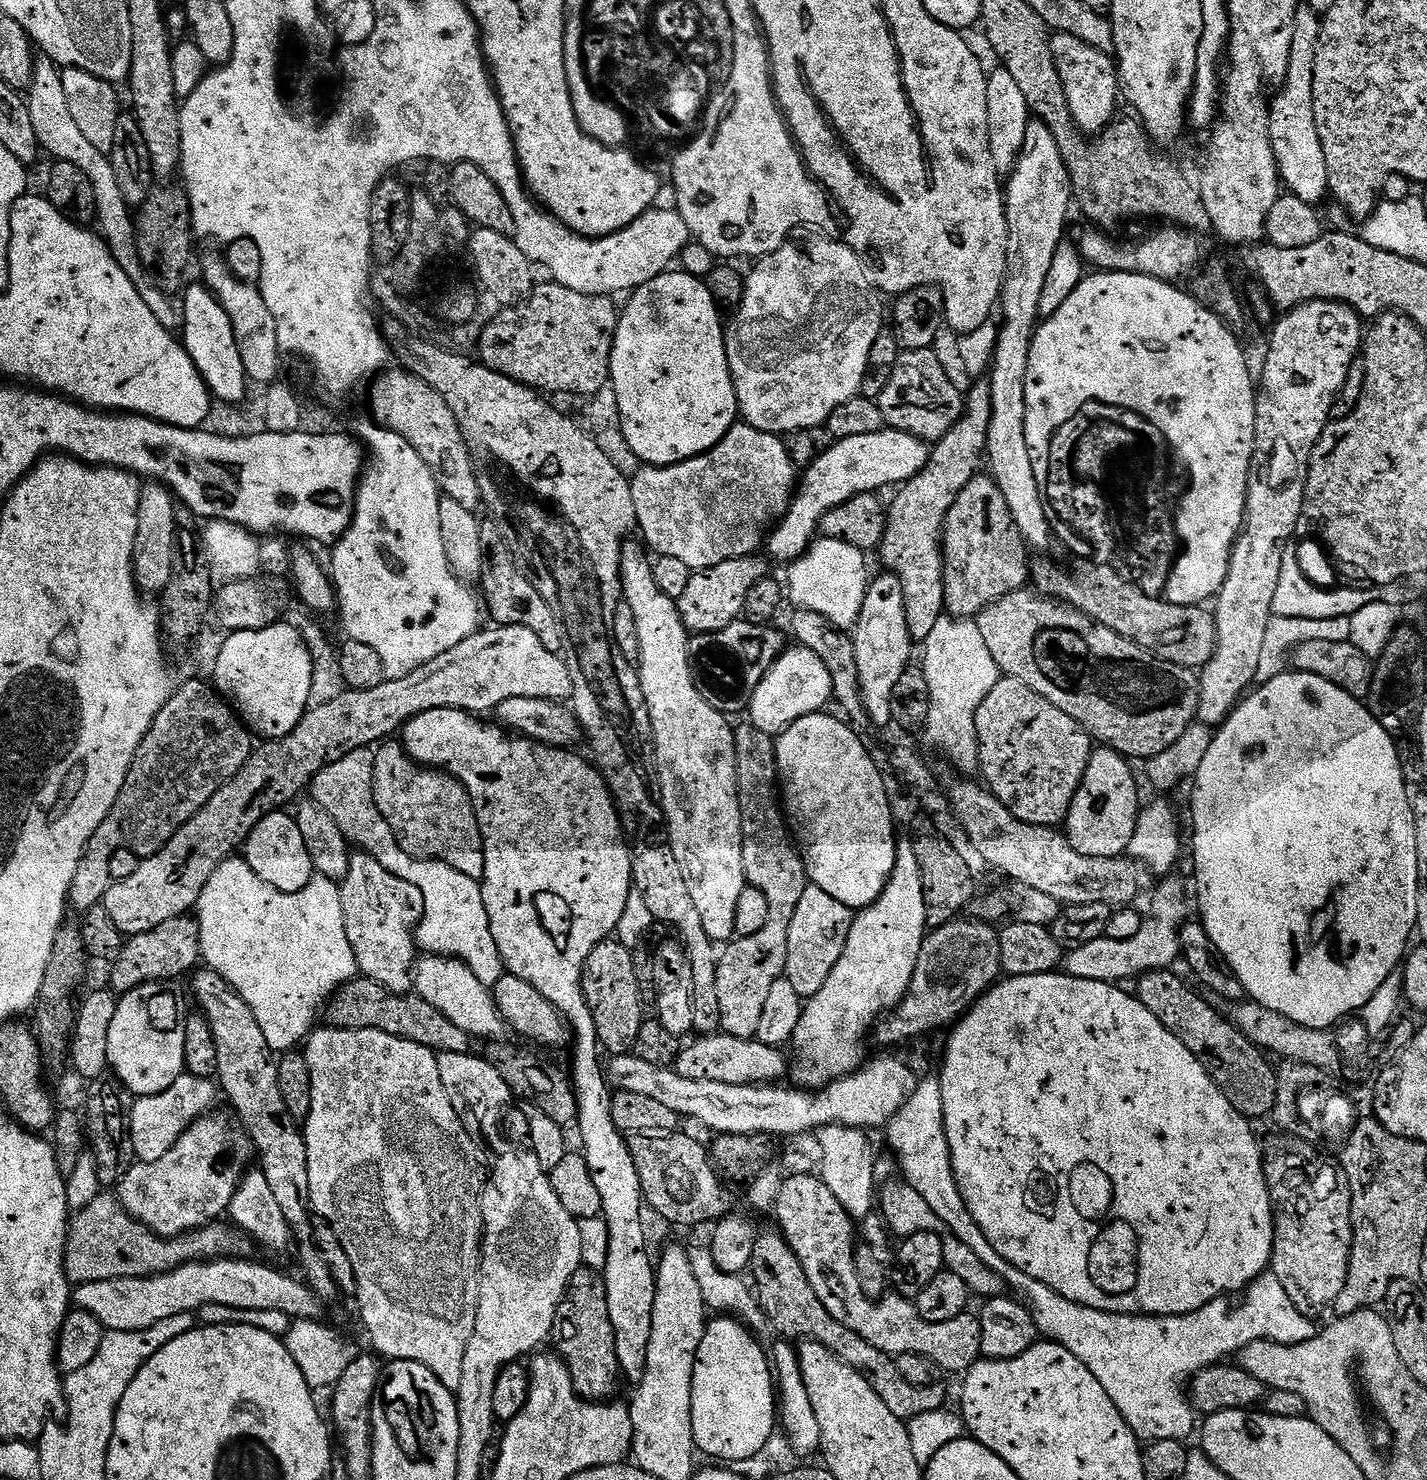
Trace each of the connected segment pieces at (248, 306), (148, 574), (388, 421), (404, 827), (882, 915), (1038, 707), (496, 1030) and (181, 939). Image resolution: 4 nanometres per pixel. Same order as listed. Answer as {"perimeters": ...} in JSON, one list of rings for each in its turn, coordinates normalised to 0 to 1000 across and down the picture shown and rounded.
{"perimeters":[[[[156,172],[146,173],[143,176],[143,194],[153,201],[156,209],[161,212],[161,220],[164,220],[164,228],[167,231],[167,239],[170,239],[170,247],[177,260],[187,261],[194,259],[196,251],[198,239],[195,234],[195,220],[192,220],[192,212],[189,212],[189,207],[186,207],[186,201],[181,194],[170,191],[160,181],[159,175]]],[[[104,326],[99,329],[97,336],[97,361],[94,364],[93,375],[93,390],[95,391],[96,398],[102,401],[114,401],[119,393],[122,385],[122,369],[123,368],[123,343],[125,339],[114,327]]],[[[270,250],[260,257],[260,283],[267,289],[273,289],[276,293],[285,296],[285,299],[287,299],[287,301],[293,304],[293,309],[296,309],[296,312],[301,315],[311,335],[318,336],[318,339],[322,339],[327,345],[336,347],[338,339],[335,323],[332,320],[329,304],[324,296],[321,282],[318,282],[318,277],[315,277],[313,269],[307,266],[307,264],[296,258],[296,255],[289,254],[285,250],[275,251]]],[[[267,502],[263,506],[262,510],[263,512],[261,529],[262,542],[268,553],[273,555],[273,561],[276,561],[276,566],[279,572],[285,574],[285,577],[287,577],[291,581],[309,581],[313,582],[313,585],[318,585],[318,588],[324,588],[327,593],[338,595],[341,585],[339,570],[335,558],[335,553],[332,550],[331,540],[325,530],[310,520],[298,519],[297,517],[292,516],[283,507],[282,502]]],[[[631,567],[621,601],[609,614],[598,618],[593,642],[587,647],[587,653],[582,655],[582,661],[579,661],[580,670],[566,674],[559,696],[554,703],[554,708],[558,710],[558,716],[556,714],[554,719],[554,730],[555,727],[554,732],[559,736],[577,736],[606,721],[608,703],[610,705],[615,690],[631,679],[638,669],[650,627],[643,577],[638,567]]],[[[701,456],[697,466],[694,466],[688,477],[685,477],[684,495],[687,505],[685,522],[690,524],[689,529],[695,537],[699,539],[716,555],[727,557],[729,559],[745,557],[767,507],[767,501],[762,494],[753,488],[750,482],[744,482],[741,477],[733,474],[733,472],[722,466],[722,464],[713,461],[713,458]]],[[[302,645],[295,645],[289,655],[289,666],[291,672],[301,677],[304,682],[315,688],[315,691],[318,691],[321,696],[327,697],[329,701],[337,700],[339,703],[345,703],[355,697],[354,691],[349,685],[343,666],[335,664],[335,661],[332,661],[332,658],[323,649]]],[[[134,618],[119,620],[119,623],[114,623],[114,626],[108,626],[108,628],[102,628],[88,637],[84,647],[77,651],[78,654],[77,668],[79,671],[86,672],[100,665],[123,664],[125,663],[125,659],[131,660],[141,649],[140,626],[137,621]]]]}

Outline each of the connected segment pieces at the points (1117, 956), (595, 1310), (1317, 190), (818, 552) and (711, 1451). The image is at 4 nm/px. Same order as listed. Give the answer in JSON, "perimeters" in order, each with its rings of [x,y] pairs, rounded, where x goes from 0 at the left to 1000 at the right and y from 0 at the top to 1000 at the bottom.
{"perimeters":[[[[821,591],[818,593],[814,594],[813,597],[810,600],[810,603],[807,605],[807,611],[805,612],[804,616],[803,614],[803,620],[800,623],[800,628],[797,628],[797,631],[795,631],[795,634],[789,634],[788,635],[767,635],[767,636],[761,636],[758,639],[751,641],[746,645],[744,652],[745,656],[748,659],[753,661],[761,661],[764,664],[775,664],[776,665],[784,666],[785,662],[793,662],[802,659],[804,657],[814,657],[822,653],[823,649],[828,648],[827,643],[827,628],[833,624],[833,619],[833,608],[834,611],[834,603],[830,601],[830,597],[826,595],[826,591]]],[[[407,855],[399,864],[398,873],[391,882],[385,903],[390,907],[389,916],[395,919],[401,930],[402,939],[407,946],[426,947],[432,941],[432,930],[435,929],[430,912],[430,896],[427,896],[427,880],[425,880],[423,861],[418,857]]],[[[916,4],[908,8],[907,28],[904,34],[904,45],[896,57],[897,63],[890,68],[889,84],[891,91],[891,101],[897,113],[899,126],[912,136],[922,139],[931,130],[929,104],[926,104],[926,95],[924,93],[924,85],[921,82],[921,42],[922,32],[925,28],[926,14]]],[[[573,364],[566,368],[566,373],[554,379],[551,391],[551,403],[559,411],[570,413],[580,418],[584,424],[599,425],[604,415],[605,405],[608,401],[610,389],[606,374],[598,369],[587,365]]],[[[507,888],[504,891],[499,891],[496,893],[496,897],[492,904],[492,909],[489,909],[489,915],[486,920],[486,931],[485,932],[485,968],[488,972],[488,979],[496,984],[500,984],[502,988],[514,988],[526,985],[536,976],[537,973],[540,972],[542,968],[545,965],[545,938],[542,934],[542,925],[540,921],[539,914],[535,914],[534,909],[528,903],[526,898],[518,891],[512,889]]]]}

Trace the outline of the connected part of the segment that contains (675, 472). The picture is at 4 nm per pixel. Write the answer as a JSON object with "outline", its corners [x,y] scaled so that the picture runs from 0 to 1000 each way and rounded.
{"outline":[[[521,285],[514,286],[506,299],[491,308],[466,316],[446,317],[442,325],[446,353],[448,361],[451,361],[451,367],[460,376],[475,377],[486,385],[532,374],[540,357],[552,347],[559,327],[559,317],[554,312],[549,297],[543,292],[535,292]]]}

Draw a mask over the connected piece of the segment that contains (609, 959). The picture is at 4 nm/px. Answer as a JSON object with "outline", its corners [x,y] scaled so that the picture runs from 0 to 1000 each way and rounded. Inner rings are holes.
{"outline":[[[427,634],[416,639],[408,655],[408,669],[419,696],[420,707],[429,714],[439,714],[445,709],[447,696],[453,689],[453,681],[449,678],[447,663],[444,658],[443,644],[444,641],[431,634]]]}

